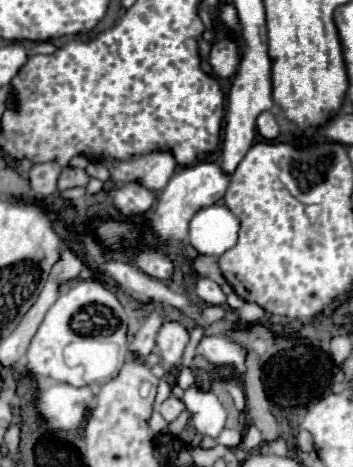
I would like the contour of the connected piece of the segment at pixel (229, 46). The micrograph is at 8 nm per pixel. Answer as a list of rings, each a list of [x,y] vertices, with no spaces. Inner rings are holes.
[[[225,38],[225,40],[213,44],[211,54],[209,54],[209,64],[211,64],[215,76],[231,78],[237,72],[239,62],[241,62],[239,44],[233,38]]]

